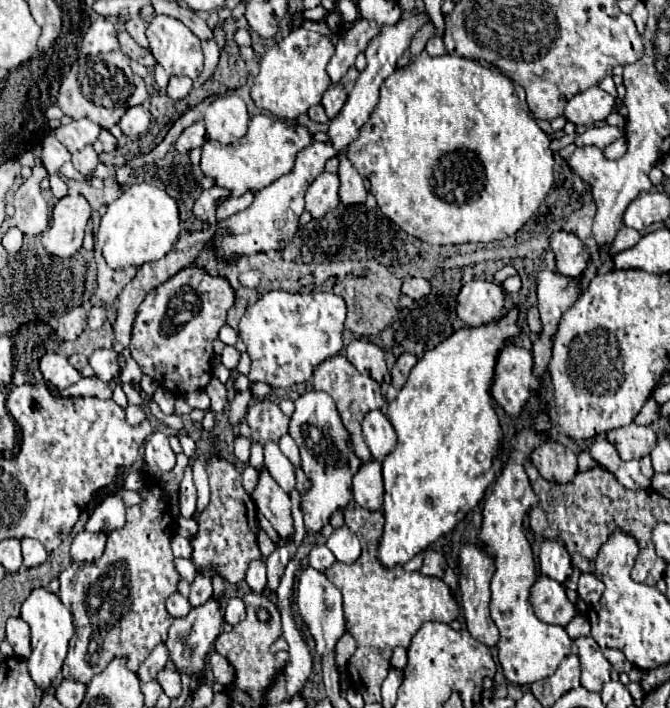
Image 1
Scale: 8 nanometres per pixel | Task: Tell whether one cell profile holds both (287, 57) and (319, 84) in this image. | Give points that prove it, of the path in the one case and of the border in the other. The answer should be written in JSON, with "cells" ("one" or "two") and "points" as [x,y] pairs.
{"cells":"one","points":[[320,79]]}

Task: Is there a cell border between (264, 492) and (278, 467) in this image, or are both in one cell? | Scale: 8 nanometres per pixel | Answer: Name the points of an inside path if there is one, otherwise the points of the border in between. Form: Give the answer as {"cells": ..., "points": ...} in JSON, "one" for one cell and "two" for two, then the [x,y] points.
{"cells":"two","points":[[266,470],[271,474],[271,477],[277,482],[277,485],[279,485],[279,487],[285,493],[287,493],[287,495],[289,495]]}

